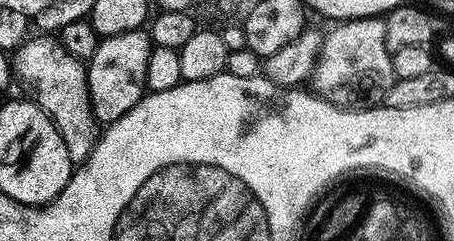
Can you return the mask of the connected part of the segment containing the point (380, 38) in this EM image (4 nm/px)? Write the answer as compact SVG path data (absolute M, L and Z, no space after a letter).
M383 18L350 19L347 22L337 22L334 29L325 36L321 58L316 63L314 72L315 90L320 98L328 100L336 107L349 109L361 105L376 105L383 100L389 89L395 85L397 77L392 64L392 52L388 50L388 24Z

